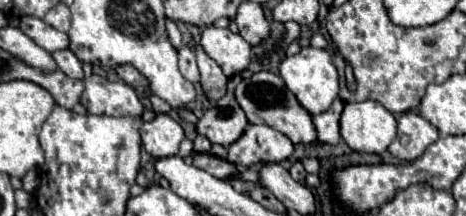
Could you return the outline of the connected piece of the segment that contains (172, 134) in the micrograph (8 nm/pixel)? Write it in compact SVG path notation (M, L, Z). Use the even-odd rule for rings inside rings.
M158 113L150 123L142 123L140 137L144 149L156 157L172 157L178 153L178 145L184 139L184 131L170 115Z

